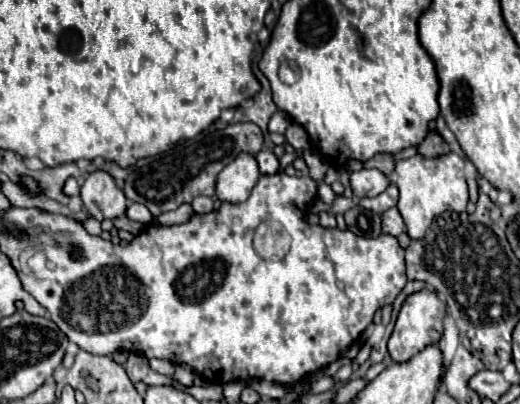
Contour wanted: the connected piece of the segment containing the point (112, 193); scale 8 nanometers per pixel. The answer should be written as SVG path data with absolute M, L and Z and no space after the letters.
M104 170L88 174L80 196L88 214L100 222L106 218L114 220L118 216L124 216L128 208L124 192L116 186L114 178Z

